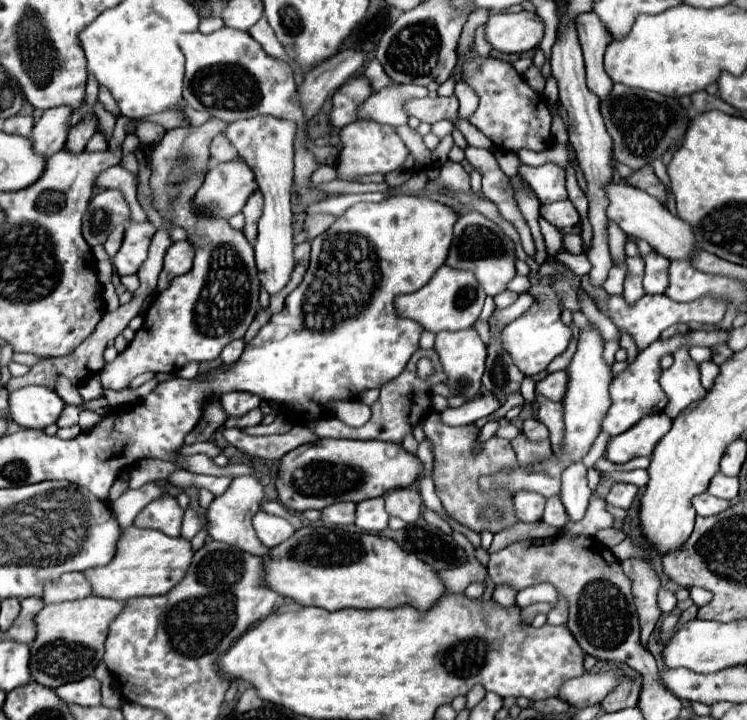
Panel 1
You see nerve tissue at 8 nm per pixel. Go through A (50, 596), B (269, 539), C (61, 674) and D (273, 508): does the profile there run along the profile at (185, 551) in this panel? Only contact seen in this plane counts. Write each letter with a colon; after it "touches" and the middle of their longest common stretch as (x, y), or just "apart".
A: touches (89, 581)
B: apart
C: touches (108, 597)
D: apart

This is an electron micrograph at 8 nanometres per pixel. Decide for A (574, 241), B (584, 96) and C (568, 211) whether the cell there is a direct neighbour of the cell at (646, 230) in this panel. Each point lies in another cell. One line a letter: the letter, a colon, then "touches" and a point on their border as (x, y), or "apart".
A: apart
B: touches (606, 200)
C: apart

